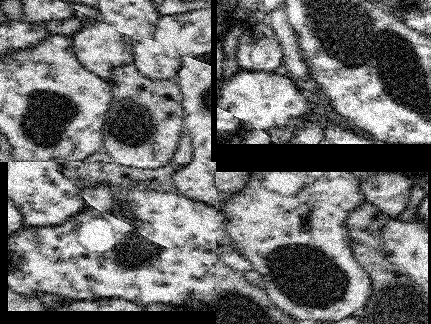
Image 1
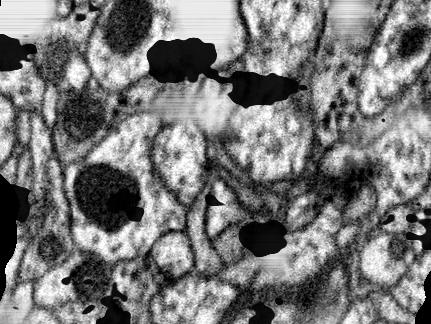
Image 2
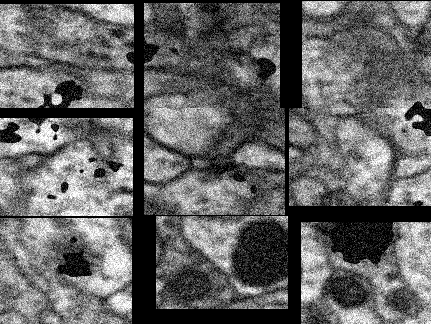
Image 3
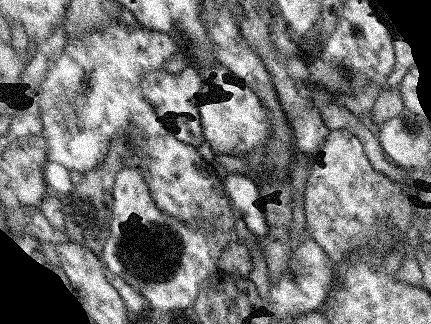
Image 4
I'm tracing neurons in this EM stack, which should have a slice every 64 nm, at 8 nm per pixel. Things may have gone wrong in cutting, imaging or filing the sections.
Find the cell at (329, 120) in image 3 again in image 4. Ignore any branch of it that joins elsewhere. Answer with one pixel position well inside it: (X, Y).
(277, 255)

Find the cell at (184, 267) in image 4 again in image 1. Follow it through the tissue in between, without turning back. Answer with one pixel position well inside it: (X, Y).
(43, 99)

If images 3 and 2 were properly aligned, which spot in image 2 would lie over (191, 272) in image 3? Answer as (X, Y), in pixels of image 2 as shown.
(92, 121)

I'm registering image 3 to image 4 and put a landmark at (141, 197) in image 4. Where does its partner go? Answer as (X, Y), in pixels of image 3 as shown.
(213, 228)

